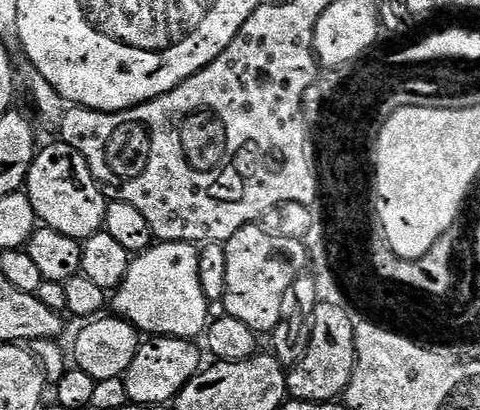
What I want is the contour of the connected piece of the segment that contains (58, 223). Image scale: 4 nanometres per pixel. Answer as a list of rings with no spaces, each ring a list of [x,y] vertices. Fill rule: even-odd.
[[[53,141],[50,147],[36,152],[24,190],[44,226],[72,239],[87,240],[105,226],[107,195],[91,173],[85,158],[71,145]]]

